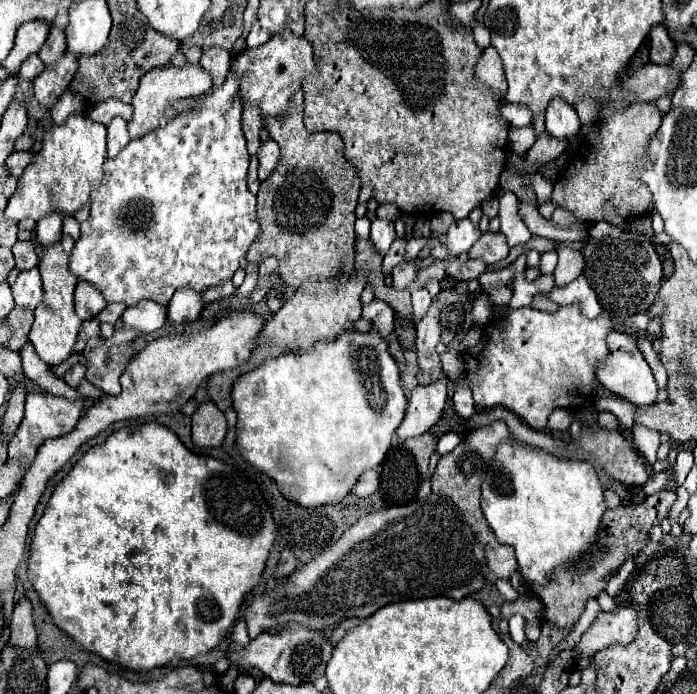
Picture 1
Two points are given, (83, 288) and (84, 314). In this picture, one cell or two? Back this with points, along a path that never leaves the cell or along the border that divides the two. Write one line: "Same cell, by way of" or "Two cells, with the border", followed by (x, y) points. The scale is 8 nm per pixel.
Same cell, by way of (83, 313)

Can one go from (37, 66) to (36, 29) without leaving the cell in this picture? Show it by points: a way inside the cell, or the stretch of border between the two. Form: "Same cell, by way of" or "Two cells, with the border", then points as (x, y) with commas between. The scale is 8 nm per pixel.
Two cells, with the border (17, 75), (19, 66), (30, 55), (38, 53)

